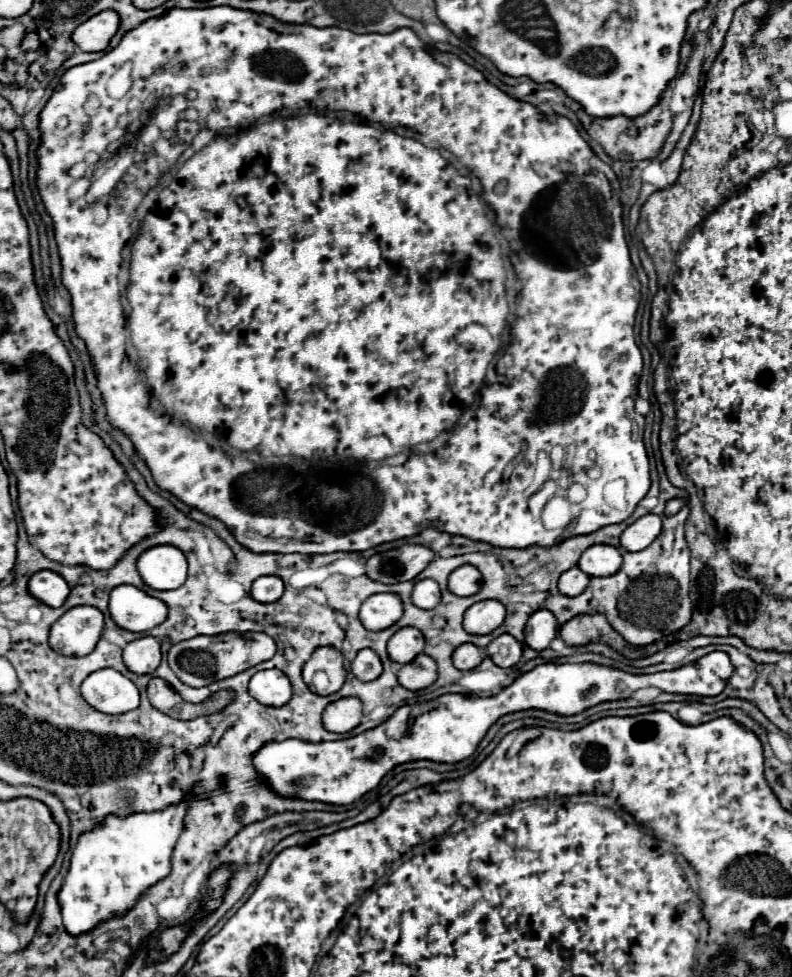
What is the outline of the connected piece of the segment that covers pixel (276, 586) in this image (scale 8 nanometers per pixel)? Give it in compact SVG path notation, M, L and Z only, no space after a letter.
M258 577L252 585L252 597L260 603L274 603L284 593L284 581L280 577Z

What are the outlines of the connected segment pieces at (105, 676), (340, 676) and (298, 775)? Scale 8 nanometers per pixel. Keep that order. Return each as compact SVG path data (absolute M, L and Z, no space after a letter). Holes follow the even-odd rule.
M100 669L90 673L82 683L84 701L106 715L120 715L138 707L136 685L116 669Z
M318 647L318 649L312 653L312 657L306 661L302 675L304 675L304 683L306 683L314 693L332 695L332 693L336 693L336 691L344 685L344 681L346 681L344 657L342 657L342 653L340 653L338 649L334 649L334 647ZM318 671L326 673L326 677L328 677L328 687L326 687L324 691L316 691L316 687L314 687L314 683L312 683L314 675L316 675Z
M712 651L696 663L680 669L662 671L654 675L630 675L620 669L600 667L592 663L544 663L532 671L520 675L512 685L492 697L474 695L442 695L438 707L414 717L410 705L402 705L390 719L374 729L368 729L356 737L342 741L308 743L300 739L270 741L256 755L254 765L258 773L270 783L270 787L284 797L300 797L308 801L322 801L332 805L348 805L360 799L364 793L378 787L382 777L400 763L430 759L440 763L458 763L468 759L486 731L502 717L514 711L542 709L556 715L576 715L588 707L604 701L616 701L630 697L632 691L642 687L658 687L666 693L686 693L700 697L716 697L726 687L734 667L730 657L722 651Z

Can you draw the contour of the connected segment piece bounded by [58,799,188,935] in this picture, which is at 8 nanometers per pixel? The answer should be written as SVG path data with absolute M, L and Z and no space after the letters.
M186 801L164 811L128 817L108 815L98 829L80 835L70 859L70 871L58 893L64 925L70 935L86 933L102 921L124 915L150 885L170 873L170 857L182 831Z

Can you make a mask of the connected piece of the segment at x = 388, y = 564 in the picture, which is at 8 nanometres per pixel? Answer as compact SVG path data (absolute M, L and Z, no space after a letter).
M404 545L378 553L366 561L366 577L380 583L400 583L414 579L430 561L434 553L424 545Z

